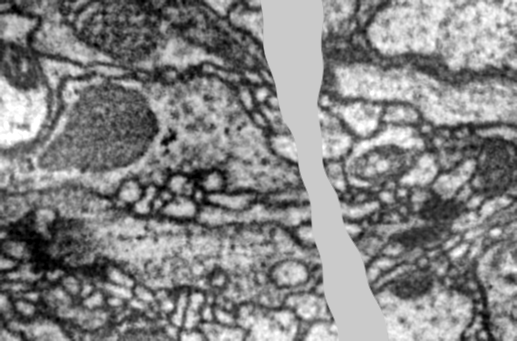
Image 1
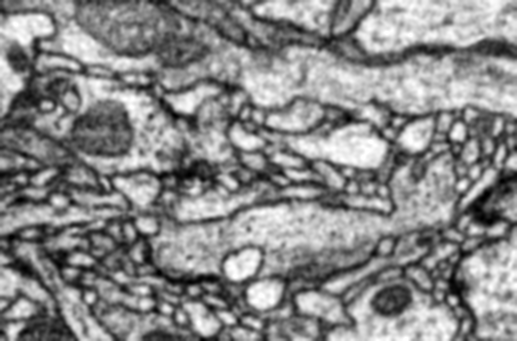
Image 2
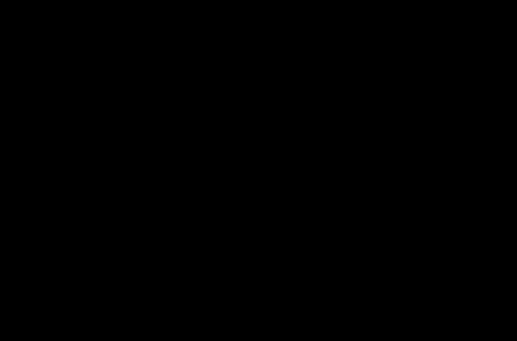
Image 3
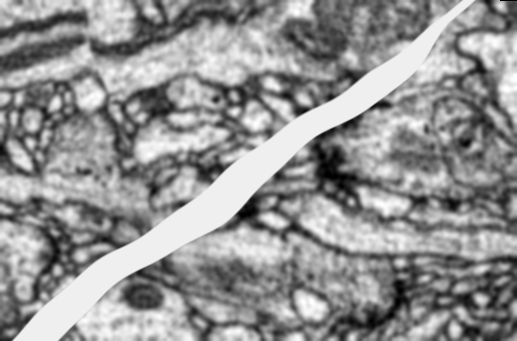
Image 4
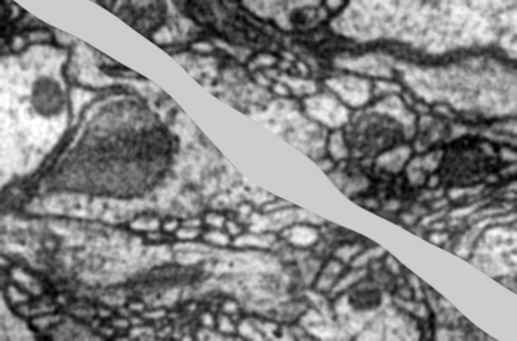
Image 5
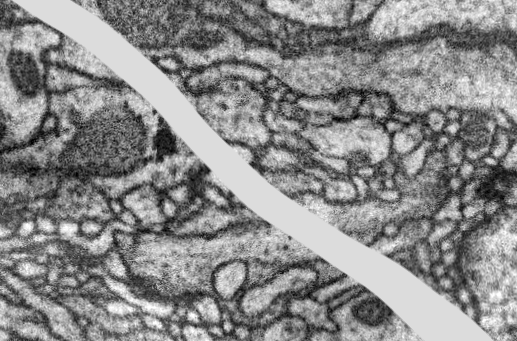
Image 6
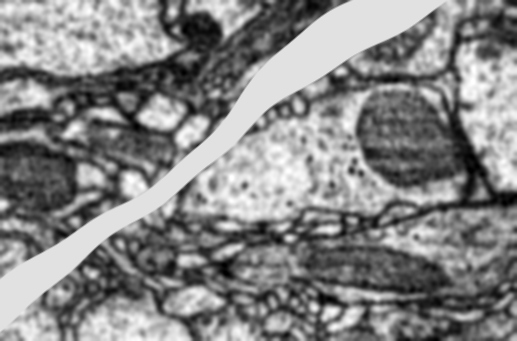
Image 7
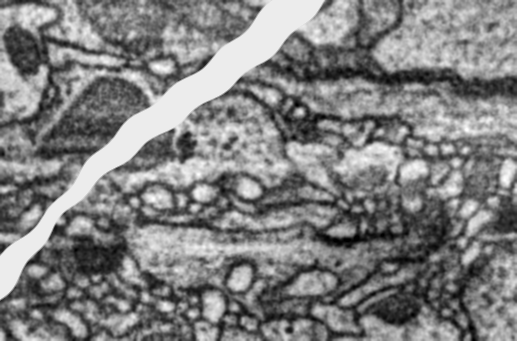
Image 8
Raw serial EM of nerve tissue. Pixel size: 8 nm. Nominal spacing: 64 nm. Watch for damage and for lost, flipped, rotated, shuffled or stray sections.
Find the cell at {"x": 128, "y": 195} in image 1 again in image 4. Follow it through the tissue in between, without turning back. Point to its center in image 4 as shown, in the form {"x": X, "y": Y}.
{"x": 372, "y": 197}

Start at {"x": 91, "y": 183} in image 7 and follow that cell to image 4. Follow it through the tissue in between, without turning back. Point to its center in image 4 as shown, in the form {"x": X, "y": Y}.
{"x": 31, "y": 117}

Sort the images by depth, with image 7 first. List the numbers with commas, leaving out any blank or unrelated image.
7, 5, 1, 8, 6, 2, 4

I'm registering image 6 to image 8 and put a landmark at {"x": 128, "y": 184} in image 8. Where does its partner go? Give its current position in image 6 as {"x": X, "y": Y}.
{"x": 112, "y": 193}

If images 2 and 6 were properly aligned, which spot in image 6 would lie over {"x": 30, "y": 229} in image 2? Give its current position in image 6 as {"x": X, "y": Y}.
{"x": 40, "y": 249}

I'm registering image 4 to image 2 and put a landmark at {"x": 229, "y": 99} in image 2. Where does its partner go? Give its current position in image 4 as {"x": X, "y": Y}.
{"x": 257, "y": 83}

